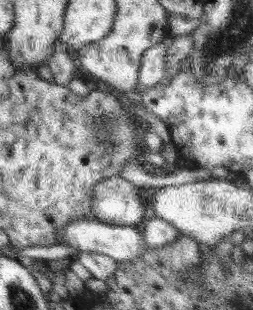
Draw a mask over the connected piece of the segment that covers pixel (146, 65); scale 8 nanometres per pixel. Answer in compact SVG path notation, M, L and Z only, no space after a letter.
M166 35L159 43L146 49L142 55L142 66L138 71L138 80L133 91L134 96L143 94L146 90L155 87L163 78L166 77L166 49L173 43L174 38Z

